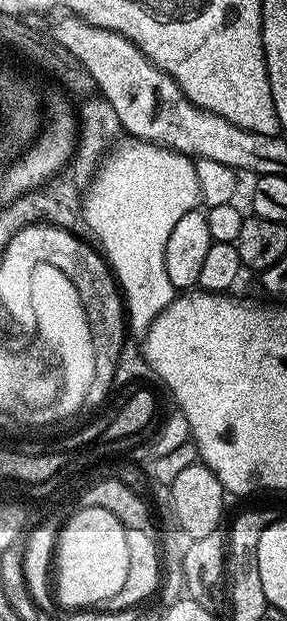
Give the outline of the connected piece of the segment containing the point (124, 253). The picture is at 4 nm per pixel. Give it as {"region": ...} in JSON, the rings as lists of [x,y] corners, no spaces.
{"region":[[[136,139],[118,140],[111,153],[106,152],[98,164],[97,173],[84,190],[85,213],[83,225],[97,236],[99,246],[105,260],[108,261],[120,293],[124,300],[127,314],[127,325],[137,335],[144,334],[151,323],[166,307],[173,302],[175,290],[171,279],[167,279],[167,235],[171,235],[171,227],[183,219],[193,209],[202,204],[199,176],[196,174],[195,161],[192,156],[173,152],[162,145]]]}

